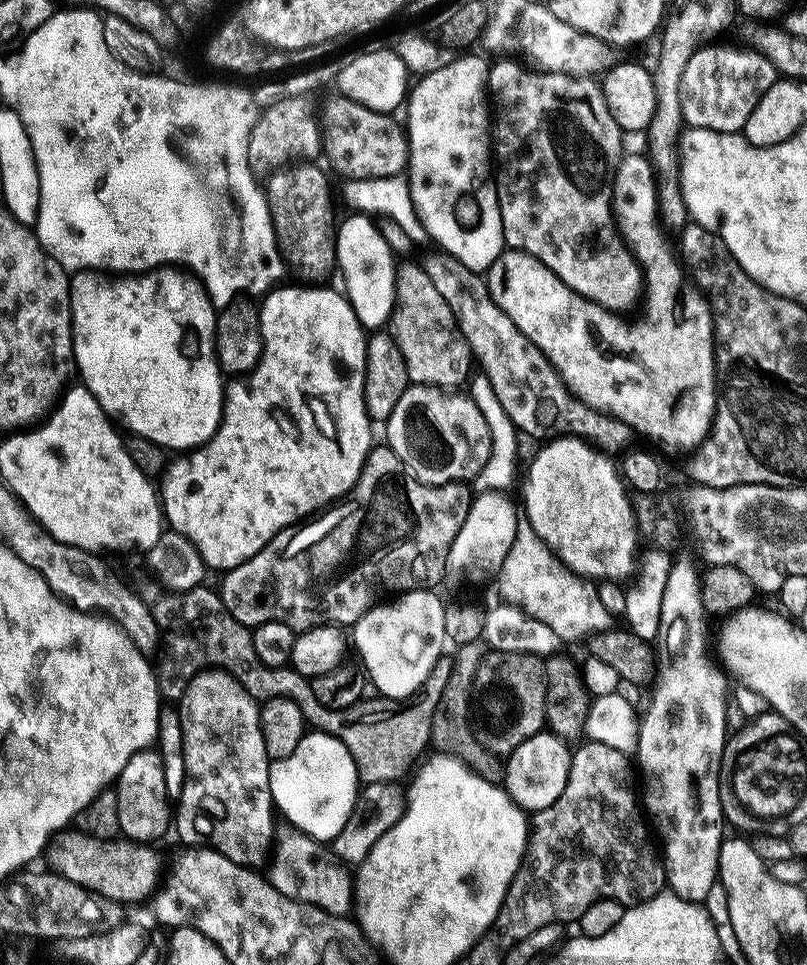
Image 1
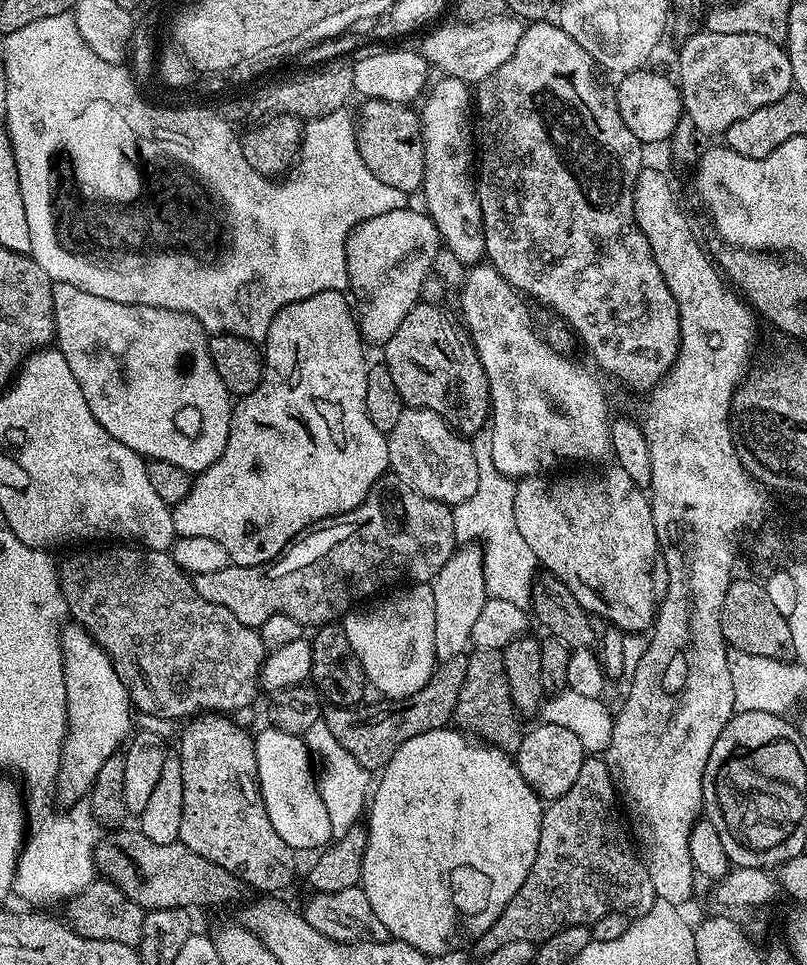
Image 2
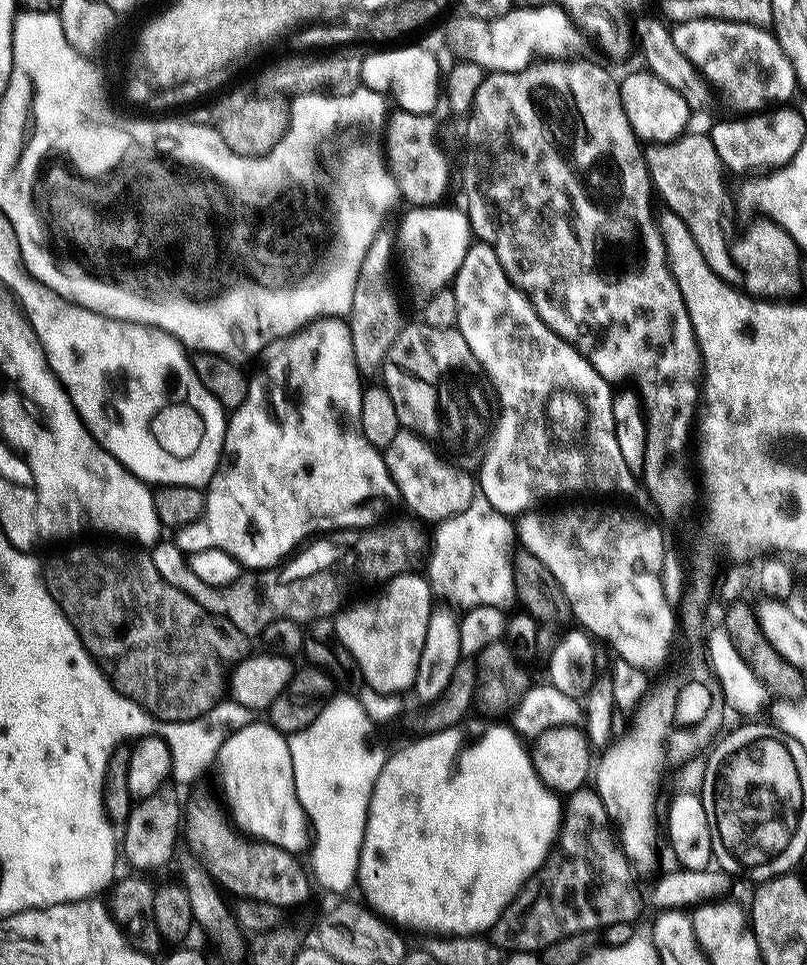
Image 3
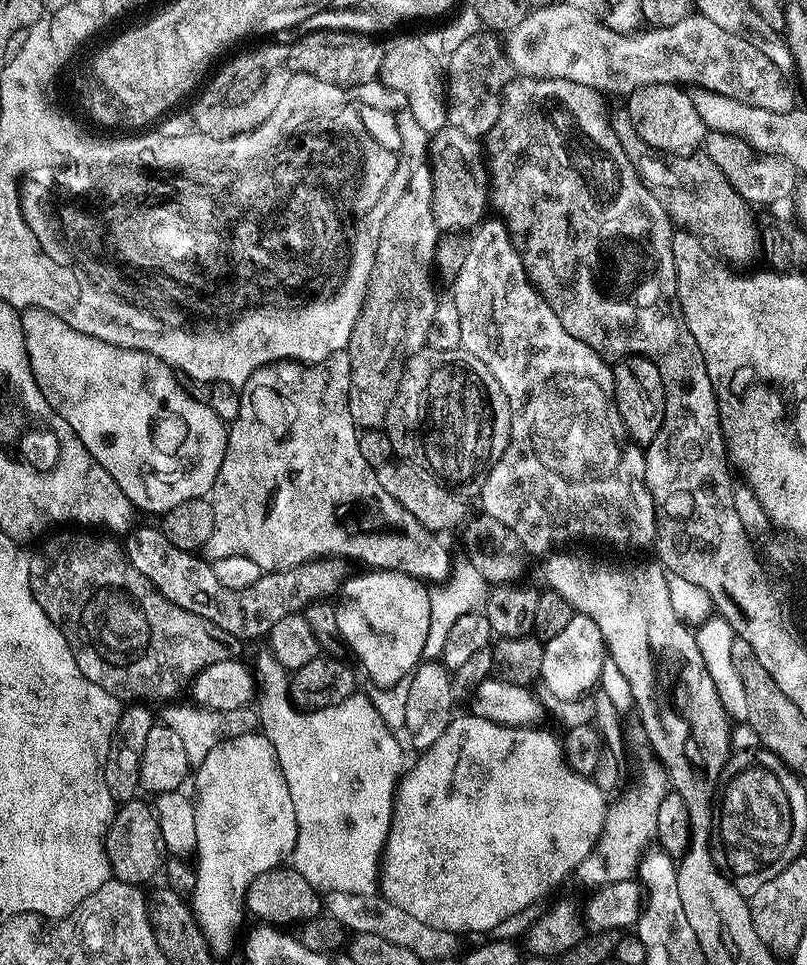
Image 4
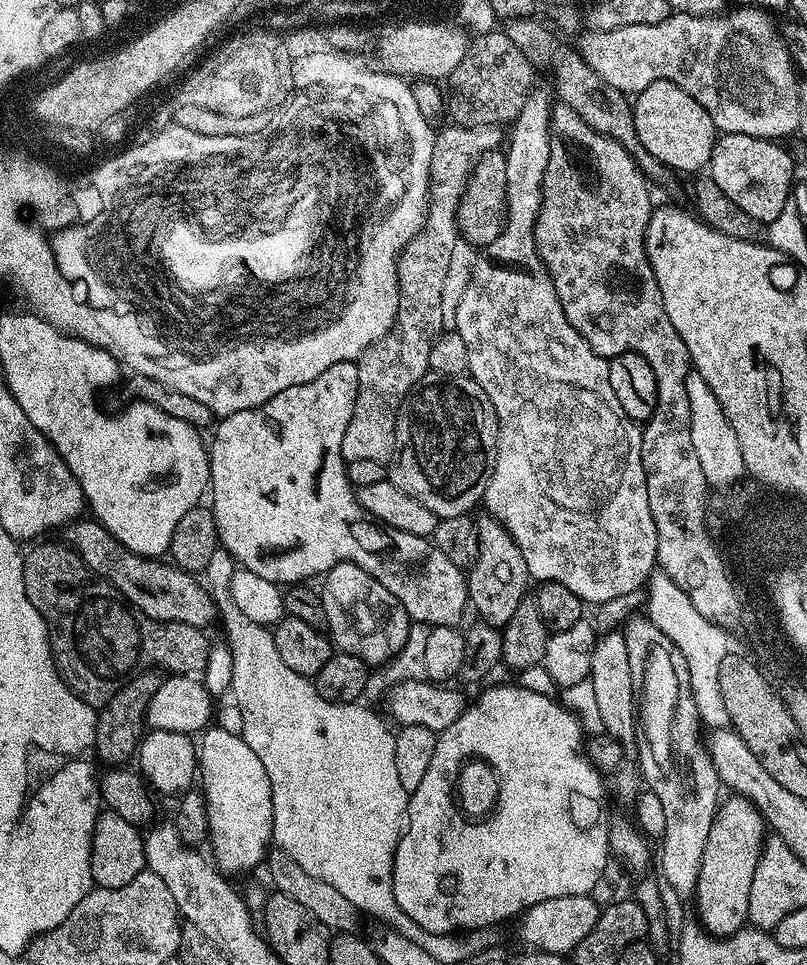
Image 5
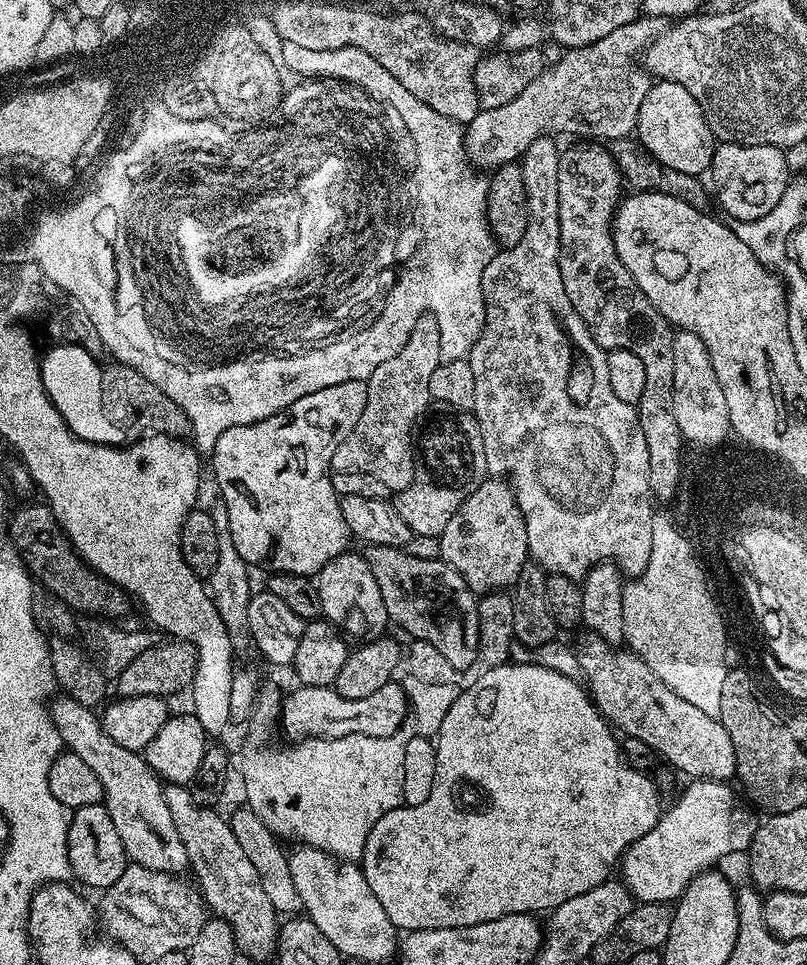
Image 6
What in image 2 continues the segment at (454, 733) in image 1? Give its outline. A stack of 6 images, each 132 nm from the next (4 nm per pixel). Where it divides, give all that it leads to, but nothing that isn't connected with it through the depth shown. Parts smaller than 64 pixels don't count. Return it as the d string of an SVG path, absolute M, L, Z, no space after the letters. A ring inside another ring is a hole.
M473 647L467 653L467 658L466 682L462 682L454 713L455 727L479 738L485 744L491 744L493 748L501 748L503 752L514 754L522 742L525 729L520 728L521 717L510 694L504 653L499 648Z

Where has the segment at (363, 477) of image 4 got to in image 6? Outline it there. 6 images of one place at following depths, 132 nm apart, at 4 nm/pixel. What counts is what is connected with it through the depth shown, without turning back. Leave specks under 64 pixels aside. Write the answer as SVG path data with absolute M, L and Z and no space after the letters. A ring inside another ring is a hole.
M362 380L326 386L326 390L314 390L314 394L298 398L298 402L270 418L262 418L262 422L232 426L218 438L210 453L212 472L220 487L219 499L228 515L228 535L248 565L268 568L269 573L315 577L331 559L349 551L350 533L346 518L342 518L340 497L332 485L332 459L334 450L338 450L346 434L362 418L367 389L367 383ZM377 544L371 545L367 551L366 559L376 573L389 621L409 632L412 640L430 642L430 646L436 647L446 657L453 670L473 667L478 654L477 593L470 591L464 579L441 559L424 564L410 558L403 548Z

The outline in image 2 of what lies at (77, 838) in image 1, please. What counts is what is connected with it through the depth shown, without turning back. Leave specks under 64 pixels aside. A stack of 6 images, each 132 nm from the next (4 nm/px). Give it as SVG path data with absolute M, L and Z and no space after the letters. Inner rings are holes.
M112 830L96 844L96 866L99 875L117 884L138 906L145 910L176 907L187 910L212 908L215 904L239 905L245 899L246 886L230 870L194 854L179 842L150 842L139 830Z

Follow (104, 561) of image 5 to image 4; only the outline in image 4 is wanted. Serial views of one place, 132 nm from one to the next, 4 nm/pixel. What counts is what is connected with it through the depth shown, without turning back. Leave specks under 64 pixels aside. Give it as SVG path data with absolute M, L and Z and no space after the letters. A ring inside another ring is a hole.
M159 527L138 528L127 537L129 540L126 557L134 570L138 570L138 574L142 574L148 579L166 599L174 602L174 606L182 606L182 610L188 610L190 614L196 614L203 620L210 621L213 628L219 630L228 638L237 636L240 640L256 640L259 636L260 639L267 637L268 632L274 626L274 622L278 622L278 618L303 613L308 605L324 602L335 597L339 593L341 584L350 575L350 569L348 569L350 564L347 559L317 558L308 560L305 564L299 564L297 568L286 568L278 572L264 572L258 578L258 582L254 582L254 586L250 586L246 590L226 590L212 577L212 565L207 559L186 550L178 550L164 537L163 531Z

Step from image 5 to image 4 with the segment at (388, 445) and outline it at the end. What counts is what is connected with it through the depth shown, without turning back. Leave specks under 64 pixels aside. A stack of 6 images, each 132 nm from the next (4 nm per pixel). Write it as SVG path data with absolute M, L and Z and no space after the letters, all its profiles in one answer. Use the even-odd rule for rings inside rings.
M423 167L417 169L414 172L413 177L410 178L409 186L405 193L394 203L393 209L389 211L386 218L380 222L381 233L378 234L378 240L376 244L376 252L374 253L374 262L372 263L372 269L370 270L370 276L366 287L363 289L362 295L364 298L364 304L360 308L358 318L354 322L354 330L350 334L350 342L346 349L348 357L350 358L350 378L352 379L352 385L348 391L348 405L350 406L350 418L357 429L367 430L369 428L380 428L383 425L384 415L387 414L388 408L393 407L396 399L396 387L400 385L400 378L402 375L402 365L405 363L406 357L415 352L417 348L421 347L427 341L428 327L432 325L432 319L434 318L434 310L438 303L438 295L436 296L436 288L432 285L432 268L434 272L434 261L436 258L436 250L438 247L438 239L436 240L436 231L438 231L438 225L435 217L432 215L432 197L434 187L434 176L428 173L429 169Z

